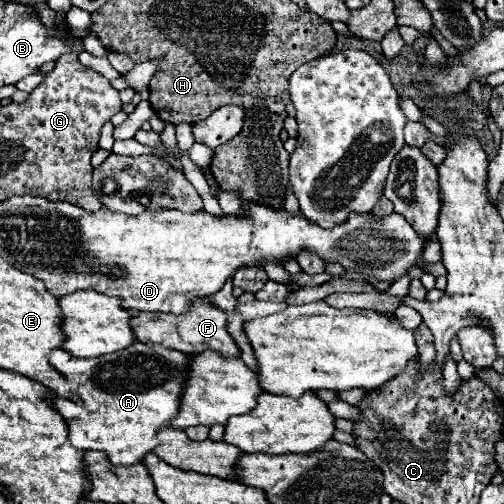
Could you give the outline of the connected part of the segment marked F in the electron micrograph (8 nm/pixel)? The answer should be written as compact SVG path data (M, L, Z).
M208 298L194 300L192 308L184 314L170 312L138 312L132 318L132 326L136 330L136 340L144 344L162 344L186 354L200 354L204 350L214 350L224 358L232 358L240 354L236 340L228 332L228 314L214 306Z

